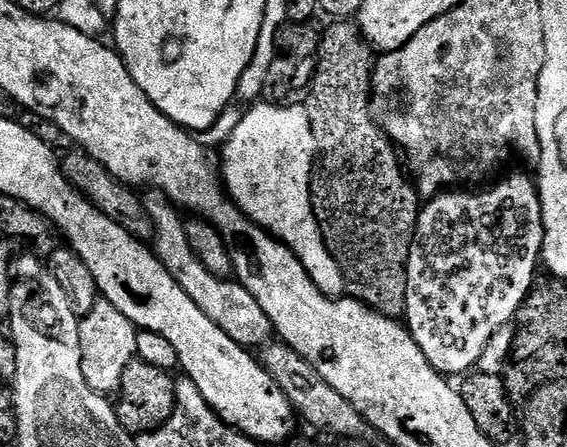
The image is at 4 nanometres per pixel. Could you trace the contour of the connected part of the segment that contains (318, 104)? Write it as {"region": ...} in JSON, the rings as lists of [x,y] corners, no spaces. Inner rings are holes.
{"region":[[[336,20],[331,24],[333,26],[328,31],[325,29],[320,39],[316,77],[310,83],[312,131],[318,151],[318,165],[312,180],[312,210],[320,224],[327,253],[335,258],[347,275],[347,285],[352,285],[351,297],[363,302],[369,310],[399,319],[408,304],[408,263],[412,256],[412,243],[417,239],[416,221],[420,219],[422,199],[410,181],[396,147],[372,121],[372,47],[351,21]]]}

